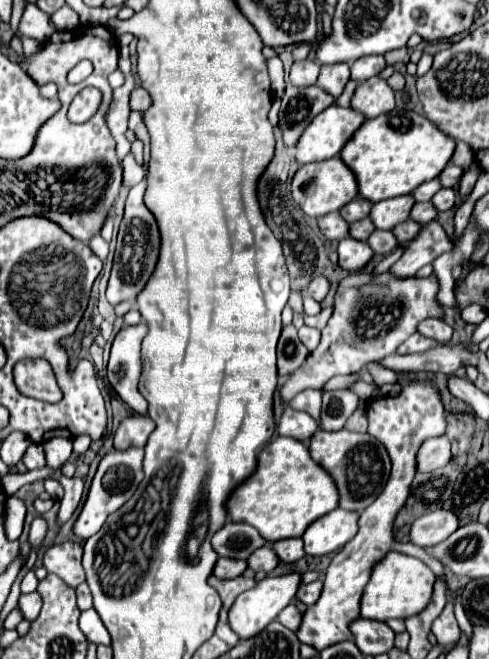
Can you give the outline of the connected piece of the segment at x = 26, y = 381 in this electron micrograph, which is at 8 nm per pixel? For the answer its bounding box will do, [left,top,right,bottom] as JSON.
[15,360,63,402]

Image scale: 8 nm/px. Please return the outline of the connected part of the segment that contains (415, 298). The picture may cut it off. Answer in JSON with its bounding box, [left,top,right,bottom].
[281,270,443,404]

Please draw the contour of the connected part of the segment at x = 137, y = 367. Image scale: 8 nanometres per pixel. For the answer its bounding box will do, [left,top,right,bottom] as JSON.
[107,322,147,410]

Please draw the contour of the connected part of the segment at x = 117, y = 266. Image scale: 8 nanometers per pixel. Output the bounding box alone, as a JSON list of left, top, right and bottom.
[107,182,159,306]

